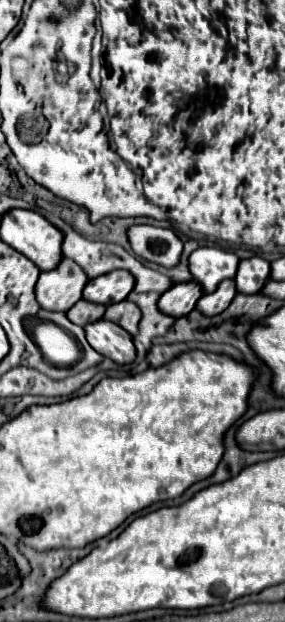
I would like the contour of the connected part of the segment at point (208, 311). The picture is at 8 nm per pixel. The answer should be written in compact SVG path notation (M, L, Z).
M226 279L226 281L222 281L220 285L218 285L218 289L214 291L214 293L210 293L210 295L204 295L200 301L198 301L198 309L202 309L202 313L204 315L218 315L218 313L222 313L230 303L232 303L232 299L236 297L236 289L234 289L234 279Z

